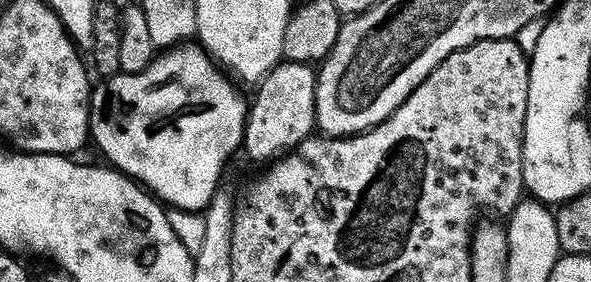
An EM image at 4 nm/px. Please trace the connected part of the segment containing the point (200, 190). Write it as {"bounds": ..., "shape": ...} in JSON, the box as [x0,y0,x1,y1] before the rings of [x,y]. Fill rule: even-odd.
{"bounds":[88,43,249,209],"shape":[[[181,43],[161,52],[146,68],[121,71],[100,84],[104,85],[90,93],[88,131],[95,148],[104,152],[103,160],[151,191],[165,206],[207,209],[226,172],[228,156],[244,143],[249,102],[232,86],[233,78],[199,44]]]}

